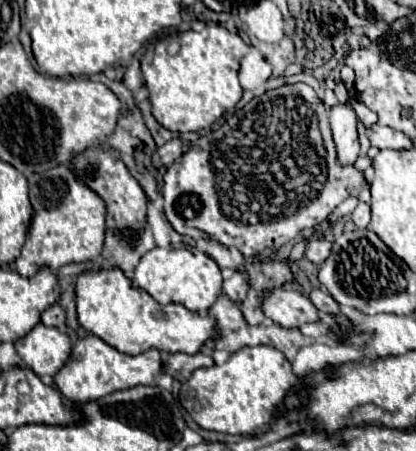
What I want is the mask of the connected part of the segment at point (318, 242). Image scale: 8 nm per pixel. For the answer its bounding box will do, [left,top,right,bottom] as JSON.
[304,238,332,264]

